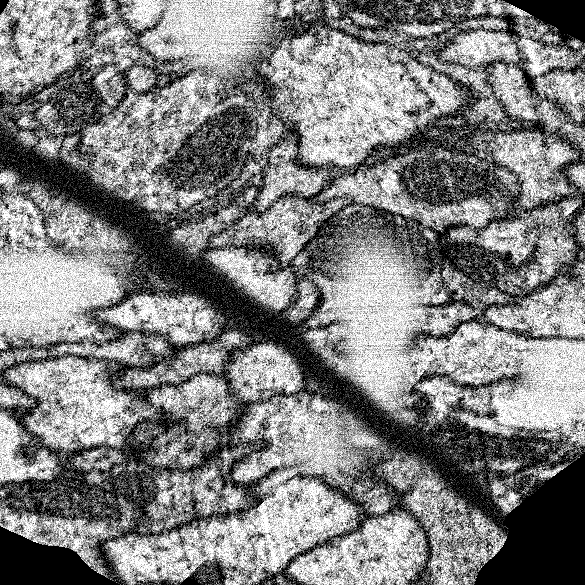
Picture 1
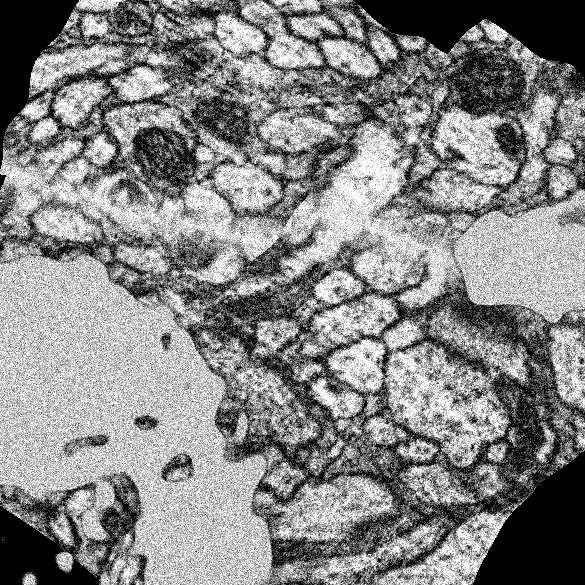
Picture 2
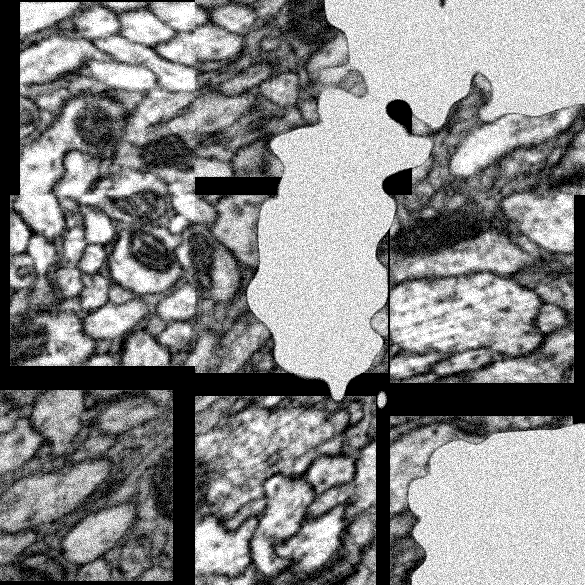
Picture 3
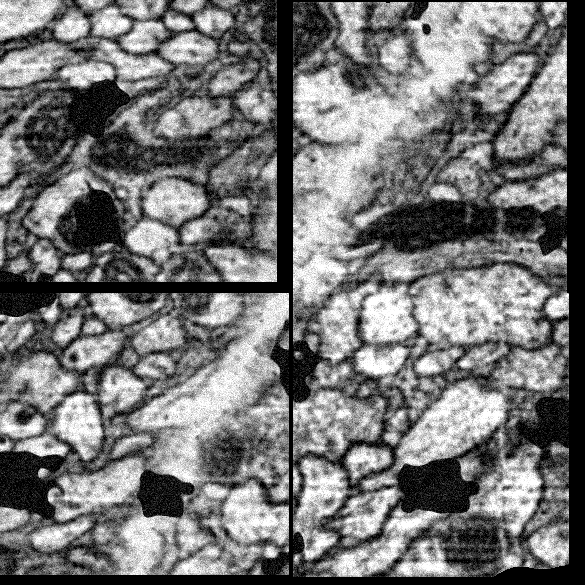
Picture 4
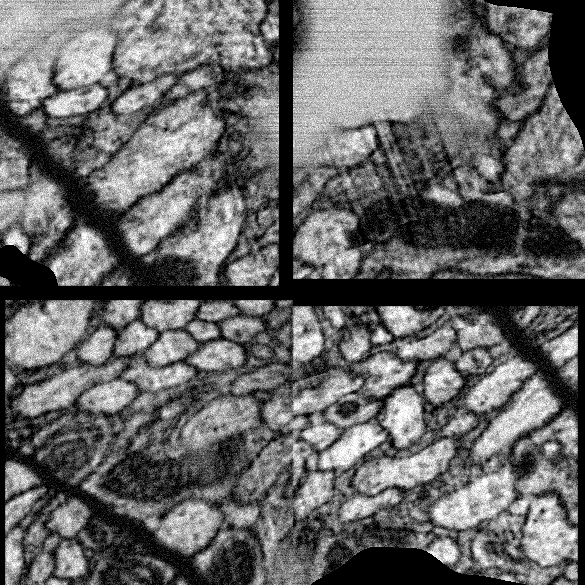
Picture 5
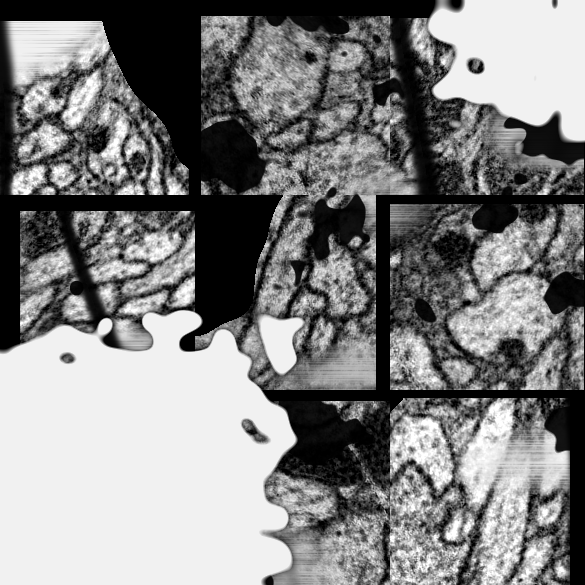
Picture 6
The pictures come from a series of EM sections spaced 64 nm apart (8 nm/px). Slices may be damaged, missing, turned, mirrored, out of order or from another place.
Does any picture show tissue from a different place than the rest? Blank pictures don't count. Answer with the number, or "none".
1

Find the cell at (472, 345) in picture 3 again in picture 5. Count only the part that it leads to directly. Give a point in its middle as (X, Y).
(218, 17)

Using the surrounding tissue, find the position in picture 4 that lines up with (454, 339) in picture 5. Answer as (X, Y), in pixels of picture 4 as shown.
(132, 347)

